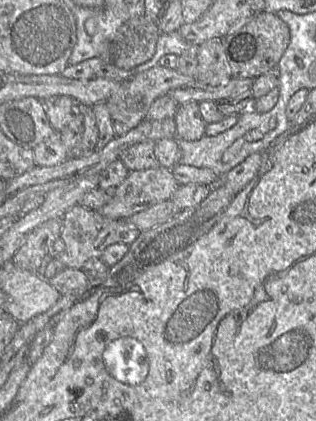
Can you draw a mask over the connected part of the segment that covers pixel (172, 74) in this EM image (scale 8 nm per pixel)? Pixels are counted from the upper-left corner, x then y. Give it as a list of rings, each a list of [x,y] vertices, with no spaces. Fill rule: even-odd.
[[[154,66],[122,82],[119,89],[105,102],[112,120],[115,136],[123,136],[136,128],[146,117],[153,102],[170,90],[193,84],[195,77],[186,76],[176,69]]]

